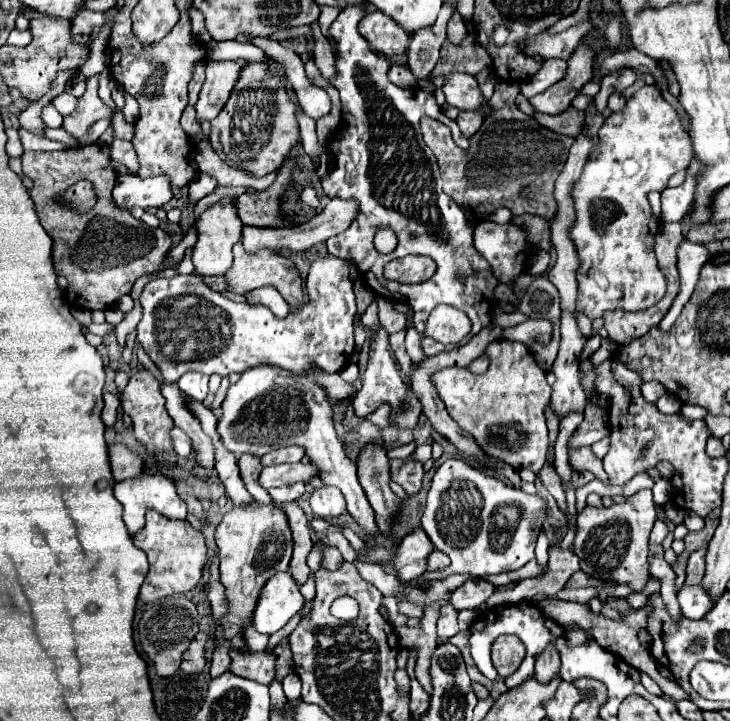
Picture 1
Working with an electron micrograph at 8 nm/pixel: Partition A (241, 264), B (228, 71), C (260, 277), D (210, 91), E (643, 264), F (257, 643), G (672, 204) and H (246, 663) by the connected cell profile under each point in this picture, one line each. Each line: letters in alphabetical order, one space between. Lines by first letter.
A C
B D
E
F
G
H

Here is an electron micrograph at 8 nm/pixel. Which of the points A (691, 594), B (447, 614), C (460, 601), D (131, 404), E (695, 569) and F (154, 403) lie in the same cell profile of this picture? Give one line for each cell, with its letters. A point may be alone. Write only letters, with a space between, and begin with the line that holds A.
A
B
C
D F
E

